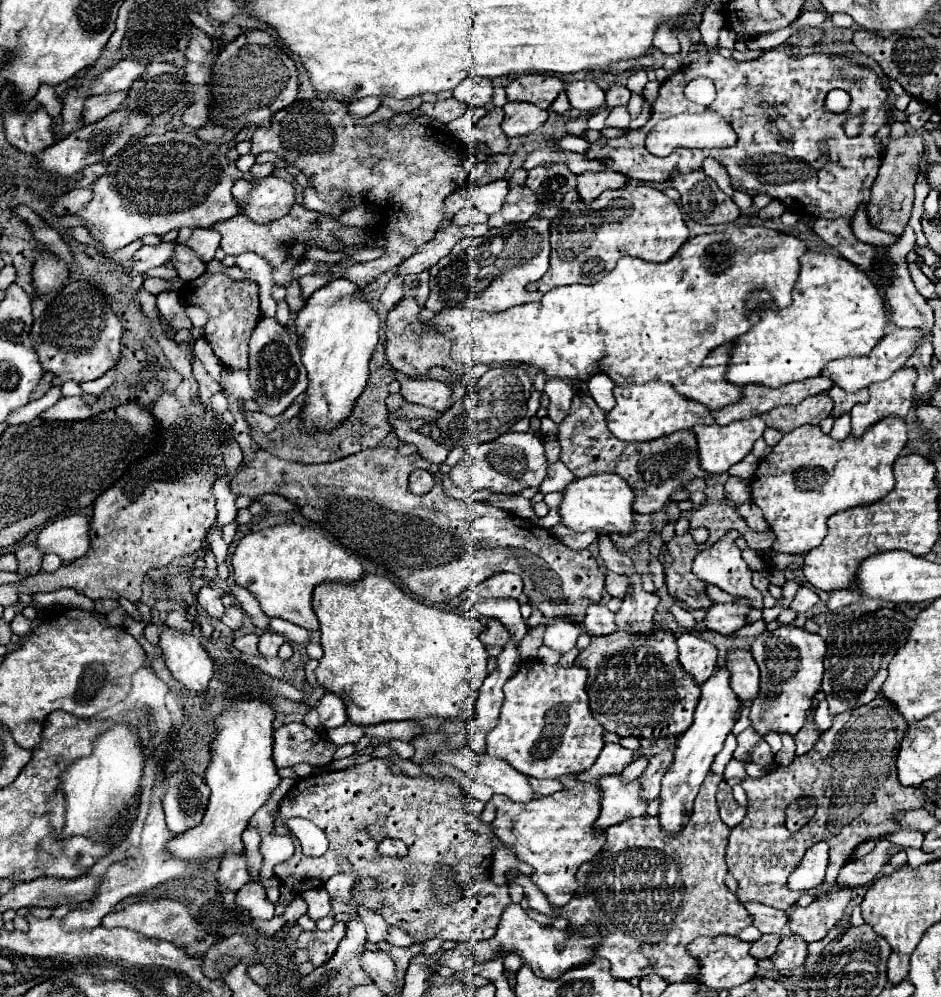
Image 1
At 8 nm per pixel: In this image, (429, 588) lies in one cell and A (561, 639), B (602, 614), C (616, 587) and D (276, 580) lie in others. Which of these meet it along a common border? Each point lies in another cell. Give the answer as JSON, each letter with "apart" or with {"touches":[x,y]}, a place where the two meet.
{"A":{"touches":[565,618]},"B":{"touches":[586,611]},"C":{"touches":[603,581]},"D":{"touches":[344,547]}}

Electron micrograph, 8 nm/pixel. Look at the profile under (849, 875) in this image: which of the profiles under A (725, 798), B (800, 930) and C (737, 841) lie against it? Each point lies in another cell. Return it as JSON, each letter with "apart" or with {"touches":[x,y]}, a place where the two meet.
{"A":"apart","B":{"touches":[843,887]},"C":{"touches":[839,871]}}

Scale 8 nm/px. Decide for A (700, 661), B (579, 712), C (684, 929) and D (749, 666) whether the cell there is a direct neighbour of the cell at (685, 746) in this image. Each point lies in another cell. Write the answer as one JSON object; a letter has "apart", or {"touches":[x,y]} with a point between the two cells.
{"A":{"touches":[711,676]},"B":"apart","C":{"touches":[689,816]},"D":{"touches":[729,683]}}

